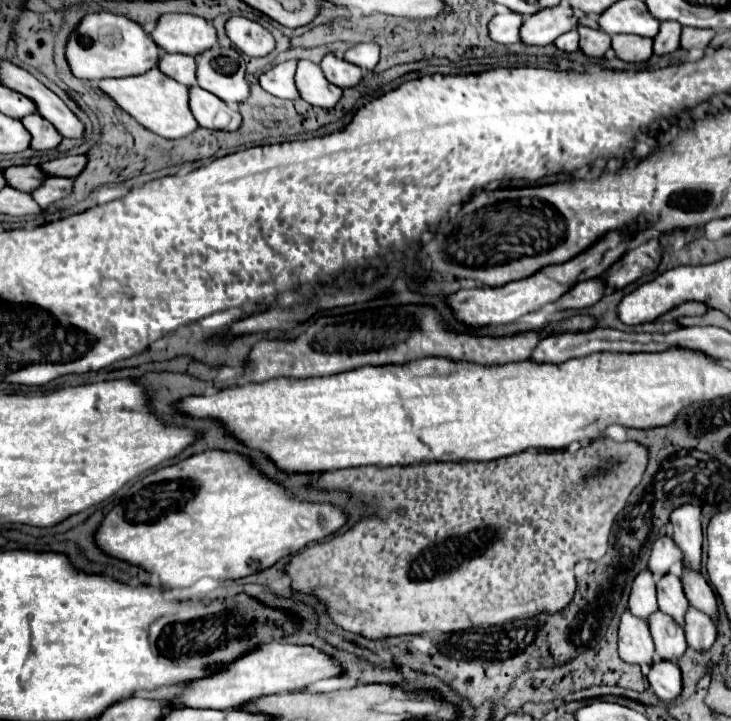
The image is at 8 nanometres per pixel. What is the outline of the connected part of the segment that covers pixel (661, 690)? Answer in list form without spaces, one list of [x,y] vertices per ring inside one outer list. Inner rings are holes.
[[[654,660],[648,672],[650,688],[662,700],[672,700],[682,692],[682,676],[676,662],[670,660]]]

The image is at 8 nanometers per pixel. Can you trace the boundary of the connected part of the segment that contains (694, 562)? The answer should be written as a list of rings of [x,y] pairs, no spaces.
[[[682,504],[670,514],[672,522],[672,538],[680,546],[684,554],[684,562],[690,568],[700,570],[700,556],[702,556],[702,508],[698,504]]]

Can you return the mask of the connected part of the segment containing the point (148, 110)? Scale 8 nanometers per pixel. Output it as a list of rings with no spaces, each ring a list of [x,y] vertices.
[[[150,68],[146,74],[132,78],[106,78],[92,82],[92,86],[112,98],[116,106],[128,112],[140,126],[162,138],[182,138],[198,128],[188,108],[188,88],[184,84],[176,84],[176,80],[168,80],[168,76],[160,74],[158,68]]]

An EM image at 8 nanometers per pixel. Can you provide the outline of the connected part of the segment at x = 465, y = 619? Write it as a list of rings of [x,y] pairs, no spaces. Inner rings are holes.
[[[606,438],[592,440],[586,448],[578,452],[568,452],[568,450],[554,450],[554,452],[520,452],[508,458],[484,462],[484,464],[420,464],[412,468],[352,468],[352,470],[336,470],[336,472],[326,472],[320,478],[312,480],[310,486],[314,490],[346,490],[350,492],[356,500],[366,504],[378,504],[378,498],[388,498],[376,512],[370,516],[362,516],[350,530],[346,530],[340,536],[334,536],[326,542],[318,542],[314,546],[308,546],[300,554],[292,556],[290,562],[284,564],[284,574],[292,580],[292,590],[302,592],[302,594],[312,594],[318,598],[320,604],[324,604],[328,616],[332,622],[352,634],[360,634],[370,640],[378,638],[388,638],[388,636],[402,636],[402,634],[426,634],[426,632],[456,632],[472,626],[492,626],[492,624],[502,624],[506,620],[512,620],[514,614],[526,604],[534,606],[534,616],[540,612],[556,614],[564,606],[568,606],[574,598],[576,592],[576,578],[574,578],[574,566],[578,560],[588,558],[588,560],[600,560],[606,554],[608,546],[608,536],[614,518],[618,512],[624,508],[632,488],[640,484],[642,474],[646,470],[648,462],[648,452],[642,444],[636,442],[614,442]]]

